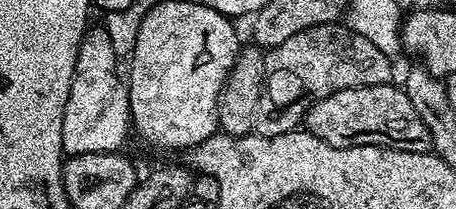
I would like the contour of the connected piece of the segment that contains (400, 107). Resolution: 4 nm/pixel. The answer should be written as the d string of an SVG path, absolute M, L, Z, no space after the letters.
M397 84L352 87L336 91L320 99L308 110L304 118L305 132L324 139L332 147L379 145L381 149L399 149L413 153L428 153L432 149L432 135L416 115L416 107L408 99L405 88Z

